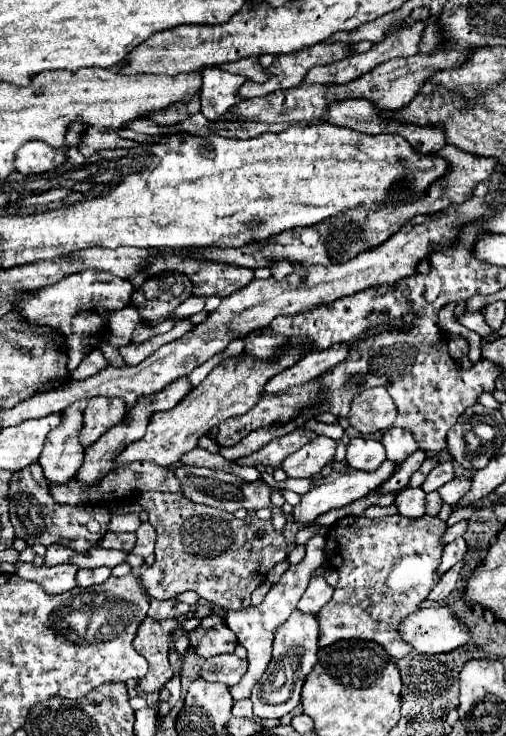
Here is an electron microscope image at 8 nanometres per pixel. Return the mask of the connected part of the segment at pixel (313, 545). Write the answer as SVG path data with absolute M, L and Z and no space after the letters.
M314 535L308 543L306 543L306 557L298 563L298 565L290 565L290 569L280 577L280 581L276 585L272 585L272 589L266 593L264 601L260 605L250 605L248 609L240 609L240 611L230 611L230 609L222 609L224 611L224 621L226 625L236 633L238 643L242 647L246 647L248 651L248 671L244 673L244 677L240 679L240 683L230 687L230 693L234 699L246 699L250 697L252 687L256 685L256 681L262 677L262 673L266 671L270 657L272 657L272 639L274 639L274 629L276 625L280 625L280 621L284 621L284 617L288 617L288 613L292 613L292 609L296 609L302 593L308 587L308 581L312 577L312 573L324 563L326 559L326 539L322 535Z

